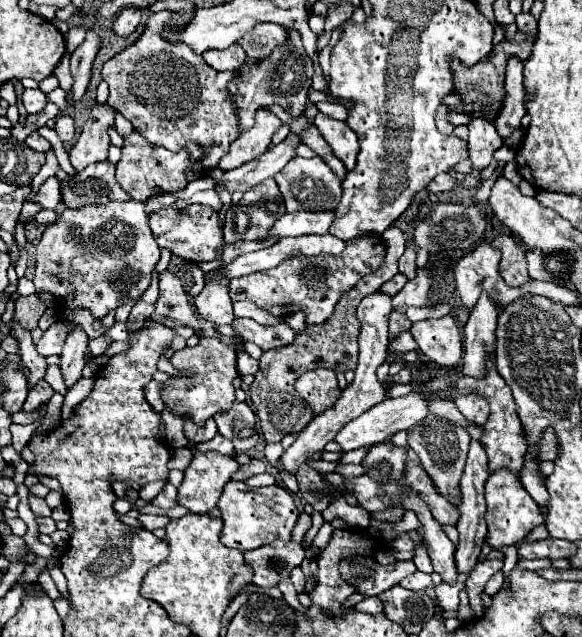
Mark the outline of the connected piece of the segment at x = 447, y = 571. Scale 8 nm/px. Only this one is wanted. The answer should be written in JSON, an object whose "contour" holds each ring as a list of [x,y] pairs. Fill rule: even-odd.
{"contour":[[[409,493],[407,499],[399,501],[399,505],[417,513],[419,521],[423,523],[423,527],[419,529],[419,533],[423,535],[423,539],[427,543],[427,551],[429,551],[433,569],[443,577],[445,583],[453,585],[453,581],[457,581],[455,545],[449,541],[449,537],[445,535],[445,531],[441,529],[441,525],[431,517],[429,507],[415,493]]]}

